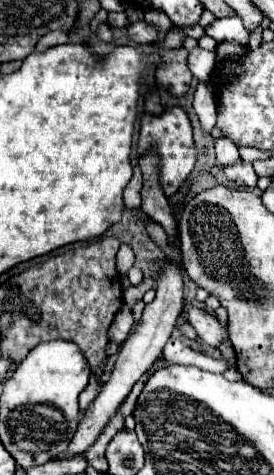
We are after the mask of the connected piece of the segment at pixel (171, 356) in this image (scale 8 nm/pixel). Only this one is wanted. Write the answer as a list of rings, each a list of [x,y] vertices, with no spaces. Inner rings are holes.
[[[172,337],[166,347],[164,347],[164,357],[166,361],[170,363],[186,363],[186,365],[196,365],[200,369],[206,369],[206,371],[214,371],[214,373],[224,373],[232,367],[236,367],[236,363],[228,363],[224,359],[212,359],[204,353],[198,353],[190,347],[186,347],[180,339]]]

